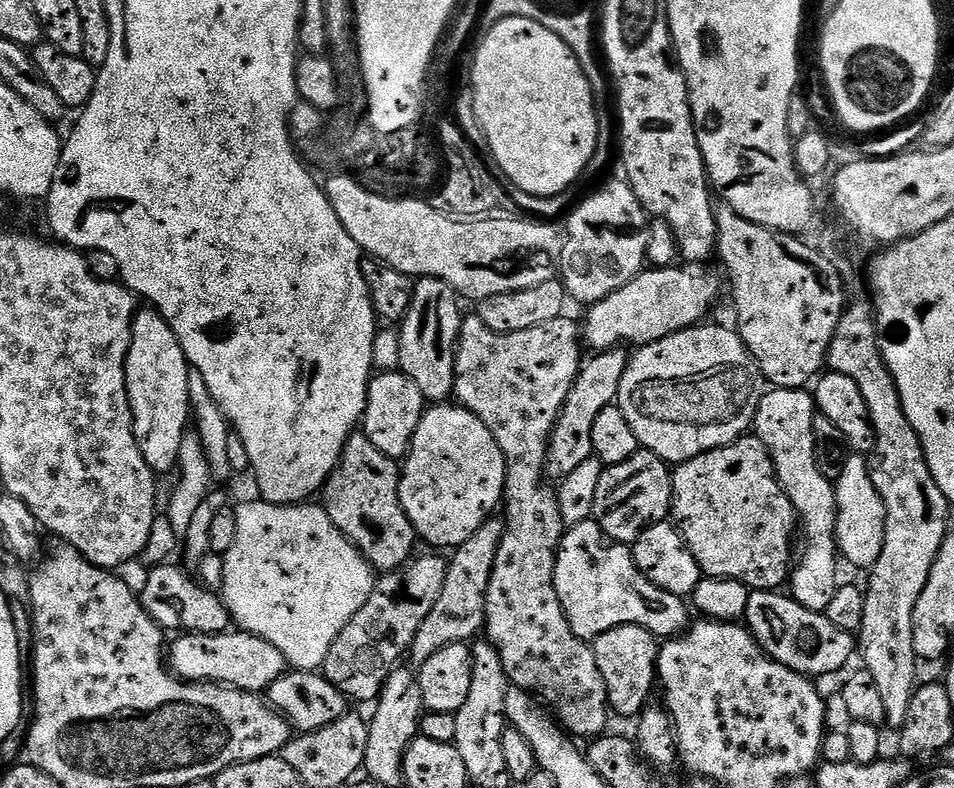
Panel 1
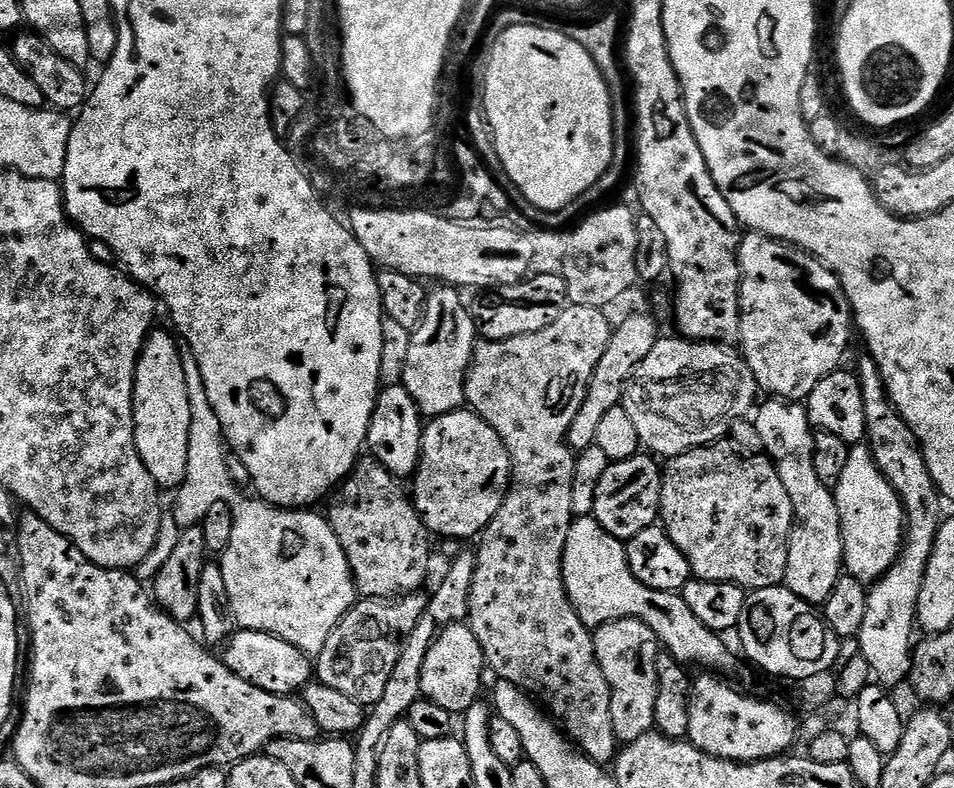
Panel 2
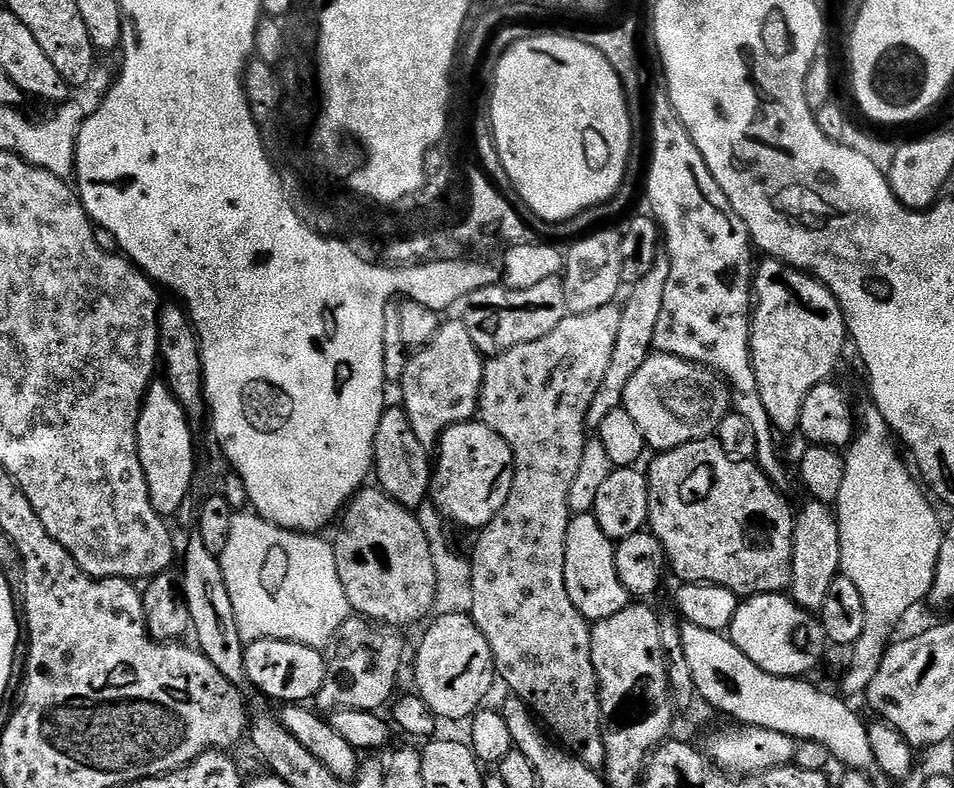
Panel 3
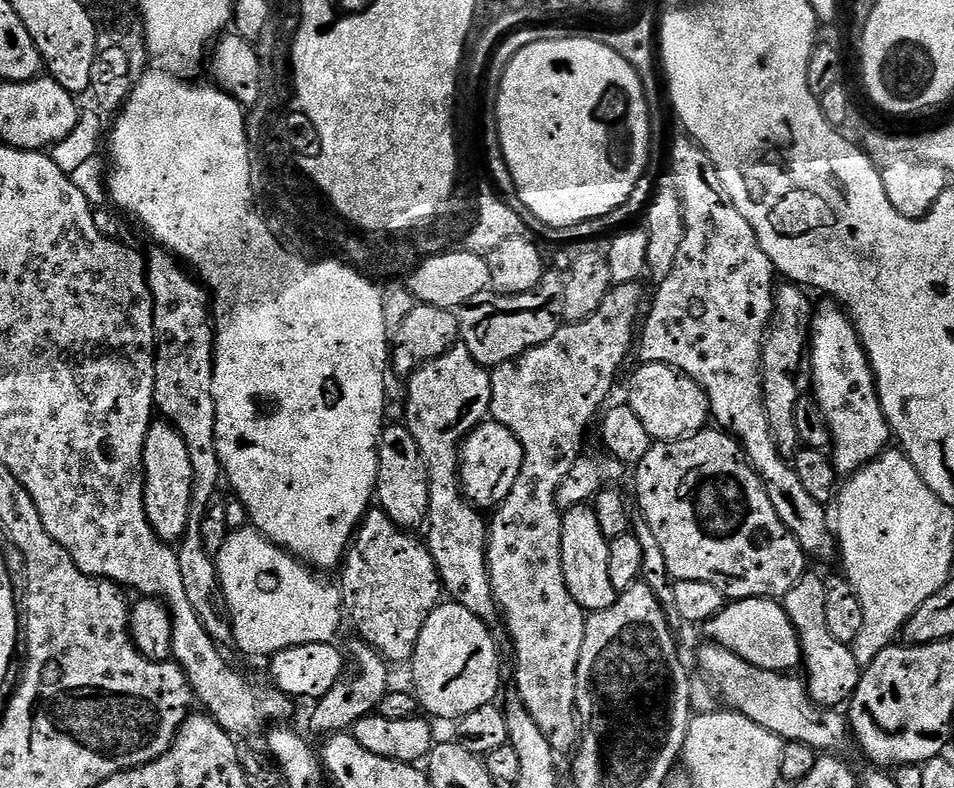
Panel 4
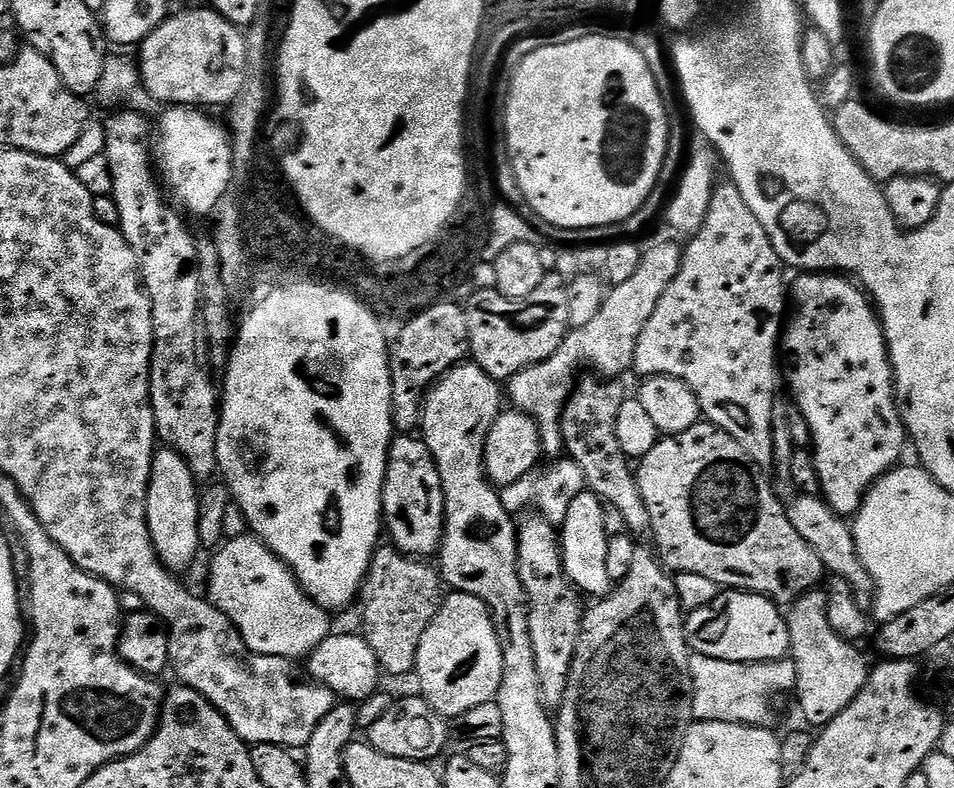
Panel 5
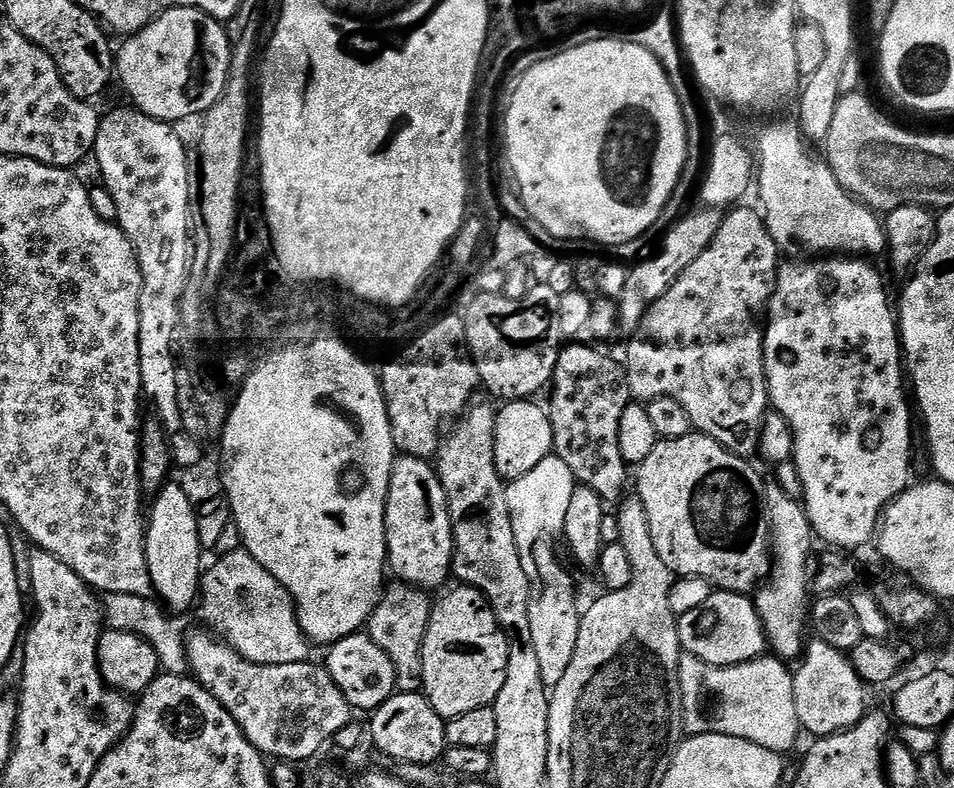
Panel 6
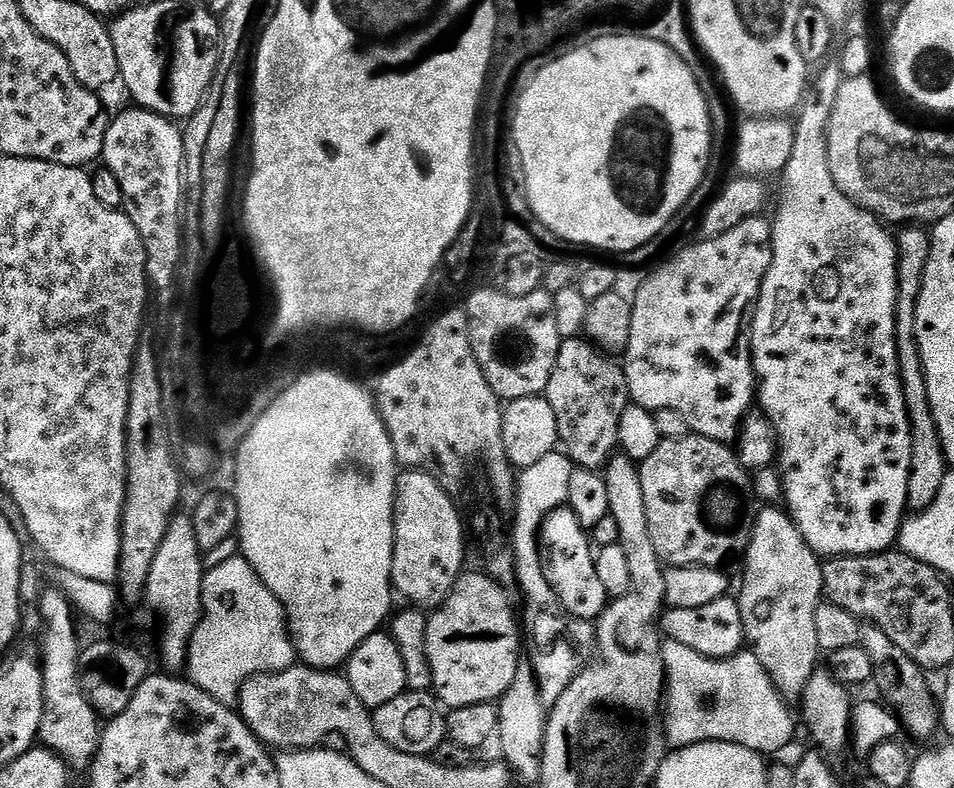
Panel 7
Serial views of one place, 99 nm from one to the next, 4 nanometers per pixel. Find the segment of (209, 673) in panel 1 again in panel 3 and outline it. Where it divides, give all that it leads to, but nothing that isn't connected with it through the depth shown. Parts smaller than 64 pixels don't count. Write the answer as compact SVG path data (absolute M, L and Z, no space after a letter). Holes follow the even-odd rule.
M254 640L245 647L244 665L248 680L269 701L281 700L284 706L300 706L315 701L328 677L325 653L289 640Z

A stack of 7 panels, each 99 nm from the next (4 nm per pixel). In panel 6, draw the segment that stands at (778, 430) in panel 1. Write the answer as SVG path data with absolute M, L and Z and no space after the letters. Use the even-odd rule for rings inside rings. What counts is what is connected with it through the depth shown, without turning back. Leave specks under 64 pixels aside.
M819 638L809 639L804 645L803 653L795 665L794 707L798 710L800 727L816 738L833 736L835 732L845 732L866 714L864 708L864 679L852 665L849 653L835 648Z

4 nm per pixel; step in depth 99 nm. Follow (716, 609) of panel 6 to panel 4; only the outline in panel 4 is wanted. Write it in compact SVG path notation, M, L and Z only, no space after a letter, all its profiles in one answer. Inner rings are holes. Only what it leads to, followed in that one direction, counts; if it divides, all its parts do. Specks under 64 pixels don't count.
M733 600L725 603L724 609L719 614L703 625L702 632L708 635L709 641L721 644L726 650L738 654L746 662L753 664L755 668L761 668L764 672L791 673L792 668L799 669L802 664L800 651L800 639L790 622L790 618L784 613L783 603L774 600Z

